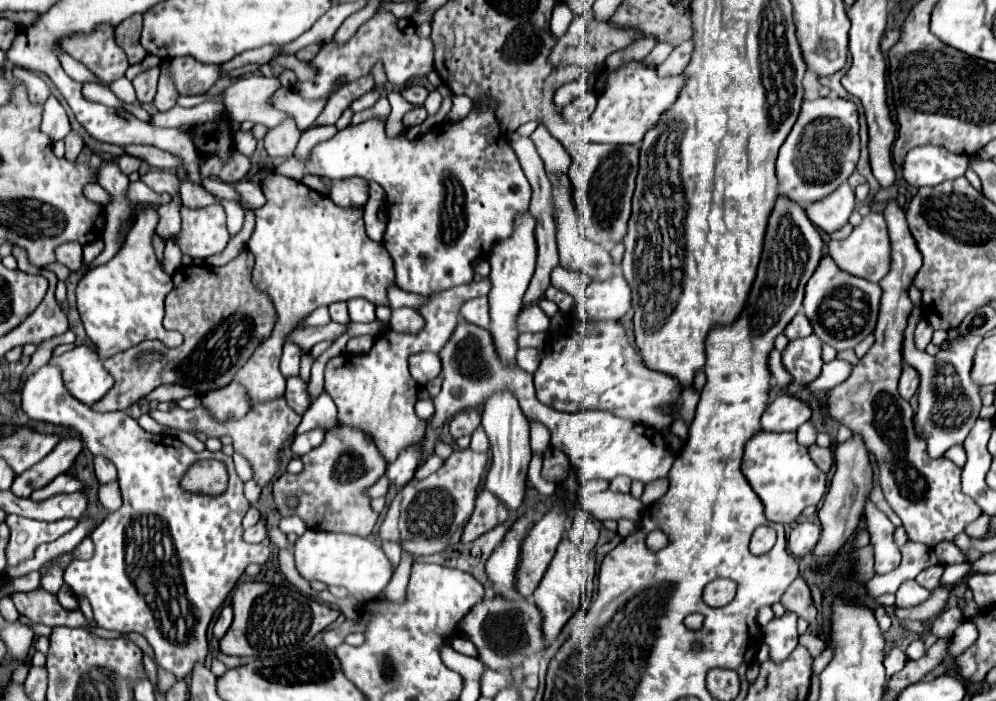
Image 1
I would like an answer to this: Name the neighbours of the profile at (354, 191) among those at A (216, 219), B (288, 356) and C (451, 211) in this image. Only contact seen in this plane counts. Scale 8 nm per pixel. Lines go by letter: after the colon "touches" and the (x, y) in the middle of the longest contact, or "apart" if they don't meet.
A: apart
B: apart
C: touches (350, 177)

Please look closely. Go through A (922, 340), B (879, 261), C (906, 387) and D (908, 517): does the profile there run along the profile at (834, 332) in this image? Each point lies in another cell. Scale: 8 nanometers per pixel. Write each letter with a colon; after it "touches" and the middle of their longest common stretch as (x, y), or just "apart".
A: apart
B: touches (847, 272)
C: apart
D: touches (878, 308)

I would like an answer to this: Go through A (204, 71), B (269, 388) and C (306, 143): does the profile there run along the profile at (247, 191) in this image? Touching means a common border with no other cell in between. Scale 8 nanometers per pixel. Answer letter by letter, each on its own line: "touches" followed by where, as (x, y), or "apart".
A: apart
B: touches (263, 195)
C: apart

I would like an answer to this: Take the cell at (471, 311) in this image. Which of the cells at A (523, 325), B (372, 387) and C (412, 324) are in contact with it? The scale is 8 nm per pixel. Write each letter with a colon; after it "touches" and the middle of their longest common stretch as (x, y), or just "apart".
A: apart
B: touches (460, 308)
C: apart

